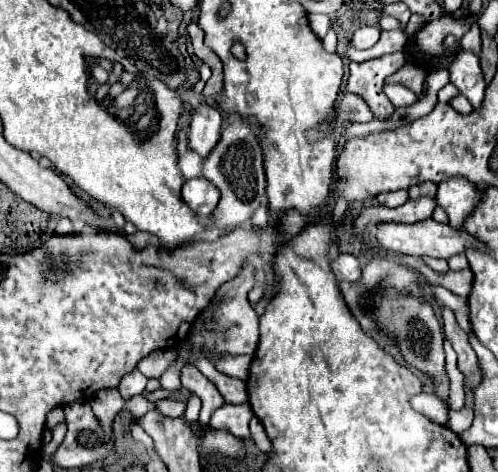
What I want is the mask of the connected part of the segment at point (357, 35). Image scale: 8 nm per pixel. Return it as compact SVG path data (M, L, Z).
M362 26L362 28L358 28L358 30L354 32L352 42L354 42L354 46L360 48L360 50L372 48L372 46L380 40L380 32L382 32L382 30L380 30L378 26Z

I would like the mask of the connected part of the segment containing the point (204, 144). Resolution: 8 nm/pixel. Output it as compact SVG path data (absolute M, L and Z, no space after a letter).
M200 102L194 108L192 122L188 128L190 148L198 152L202 158L208 156L210 150L220 140L220 126L222 126L222 114L214 106Z

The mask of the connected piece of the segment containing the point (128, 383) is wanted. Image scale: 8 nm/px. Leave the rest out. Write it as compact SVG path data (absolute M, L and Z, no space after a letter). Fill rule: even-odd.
M130 372L126 378L122 378L120 386L118 386L118 392L122 394L124 400L130 400L132 396L136 394L142 394L142 390L146 388L148 384L148 378L142 374L142 372Z

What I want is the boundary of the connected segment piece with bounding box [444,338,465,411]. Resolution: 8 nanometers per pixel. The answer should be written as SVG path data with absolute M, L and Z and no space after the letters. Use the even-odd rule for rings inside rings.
M444 339L444 351L446 354L446 370L450 379L450 398L448 408L458 411L465 403L464 376L457 367L457 354L452 348L451 343Z

